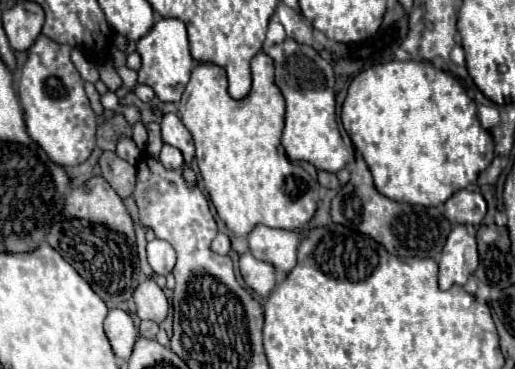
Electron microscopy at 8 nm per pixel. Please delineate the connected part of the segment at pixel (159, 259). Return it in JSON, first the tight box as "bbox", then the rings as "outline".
{"bbox":[147,239,175,275],"outline":[[[153,239],[147,243],[147,261],[155,273],[167,275],[175,267],[175,249],[163,239]]]}

